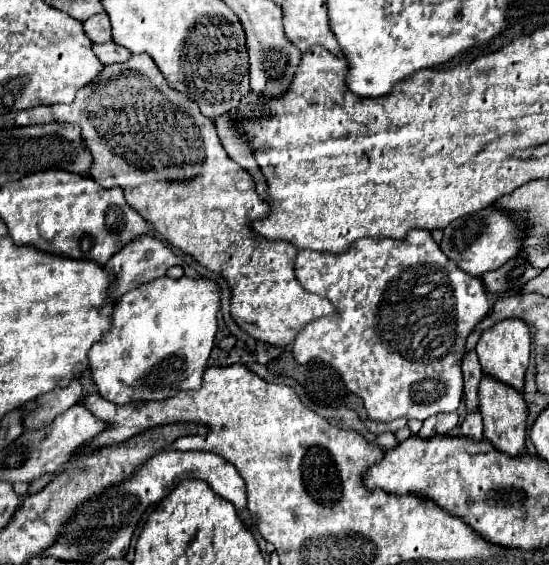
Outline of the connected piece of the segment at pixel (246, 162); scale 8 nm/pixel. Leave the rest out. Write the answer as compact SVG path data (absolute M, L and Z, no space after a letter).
M222 115L222 117L214 119L214 121L216 121L218 137L220 137L226 153L230 155L230 159L234 159L240 167L244 167L244 169L252 175L252 179L254 179L254 183L256 183L258 195L260 195L260 197L266 197L266 191L268 191L266 179L264 179L264 175L260 173L260 169L258 169L258 165L256 165L256 161L254 161L254 155L252 155L248 143L244 141L244 137L238 133L238 129L230 123L230 119L228 119L226 115Z

